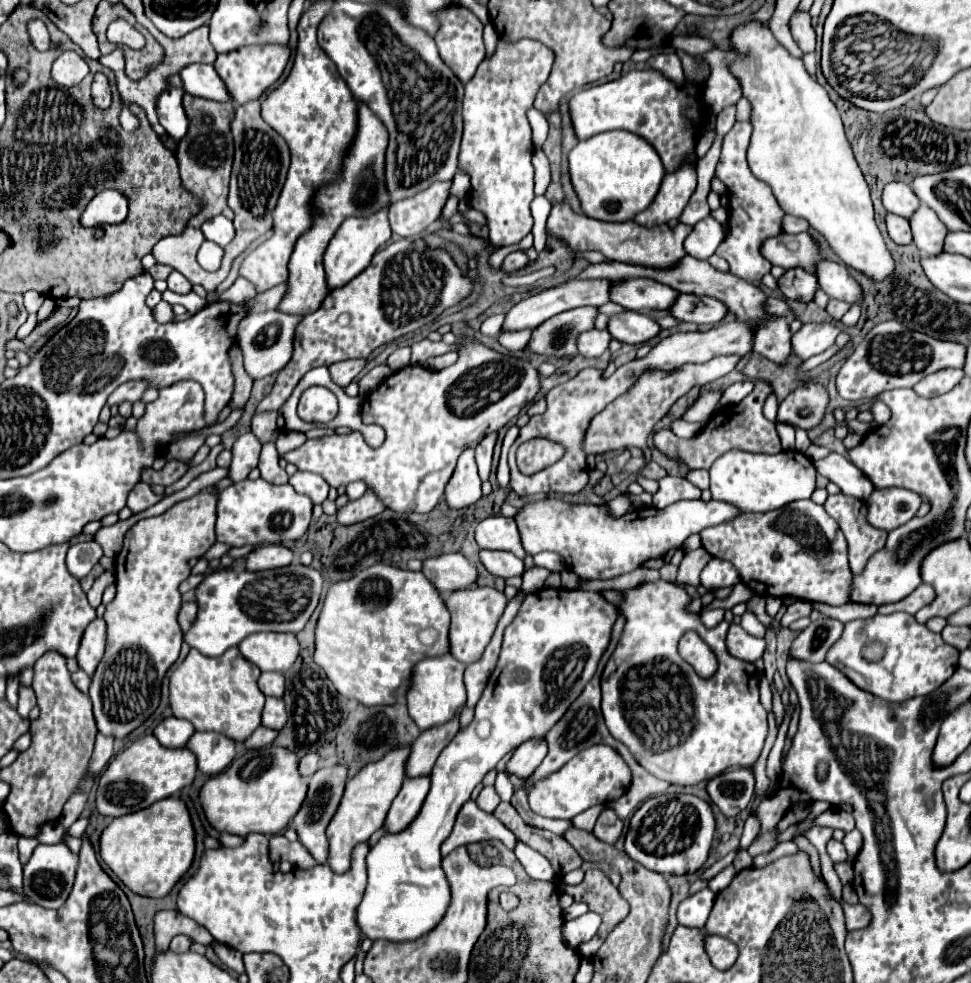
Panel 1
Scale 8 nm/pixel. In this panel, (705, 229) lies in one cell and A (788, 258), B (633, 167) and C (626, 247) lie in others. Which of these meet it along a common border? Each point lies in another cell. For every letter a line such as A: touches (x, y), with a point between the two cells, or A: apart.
A: apart
B: apart
C: touches (685, 240)

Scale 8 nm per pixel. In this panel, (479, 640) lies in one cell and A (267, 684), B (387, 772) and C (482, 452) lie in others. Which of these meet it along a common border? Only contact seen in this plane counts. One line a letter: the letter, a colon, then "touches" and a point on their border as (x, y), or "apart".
A: apart
B: apart
C: apart

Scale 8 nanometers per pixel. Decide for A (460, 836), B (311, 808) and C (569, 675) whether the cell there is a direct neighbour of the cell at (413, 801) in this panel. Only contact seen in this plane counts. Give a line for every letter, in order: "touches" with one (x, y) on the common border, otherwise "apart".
A: apart
B: apart
C: touches (417, 812)

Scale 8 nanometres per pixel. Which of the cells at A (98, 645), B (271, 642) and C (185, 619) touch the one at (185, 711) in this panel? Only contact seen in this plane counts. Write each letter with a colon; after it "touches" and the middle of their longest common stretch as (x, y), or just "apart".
A: apart
B: touches (248, 659)
C: apart

